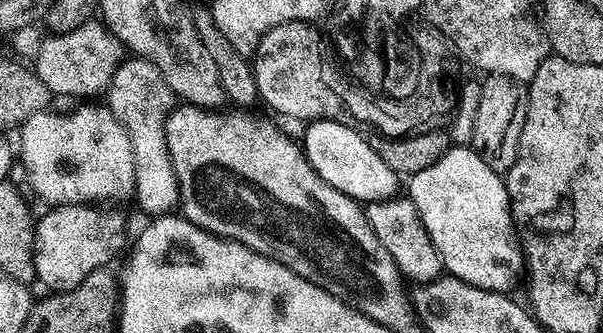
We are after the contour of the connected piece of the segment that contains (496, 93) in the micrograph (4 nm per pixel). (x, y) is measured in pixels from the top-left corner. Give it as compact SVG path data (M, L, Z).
M488 74L480 85L482 102L474 121L471 148L479 154L490 170L507 174L518 158L518 146L522 138L522 126L526 126L528 89L521 81L509 76Z

